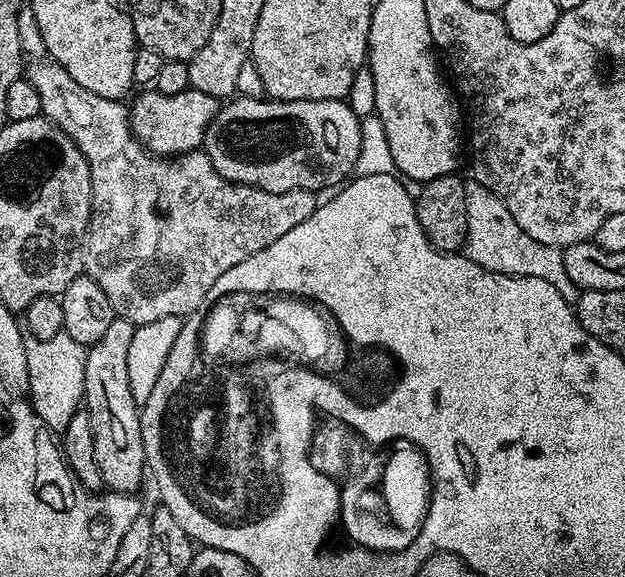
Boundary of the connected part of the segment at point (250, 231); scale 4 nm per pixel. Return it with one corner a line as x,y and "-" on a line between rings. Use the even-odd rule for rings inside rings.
32,60
27,63
26,77
34,84
42,99
42,115
53,122
86,156
90,164
92,181
92,220
88,223
88,239
84,242
84,274
96,281
98,288
106,292
106,300
115,308
119,317
130,320
136,326
150,324
150,320
162,320
162,316
187,316
197,313
204,302
206,292
221,281
233,269
240,267
246,256
270,248
274,240
286,236
286,232
298,228
302,220
310,220
318,205
318,198
311,190
294,192
266,192
257,186
231,182
221,176
210,164
203,149
191,154
181,154
178,160
153,156
141,146
135,135
124,134
124,118
116,110
117,99
100,102
102,96
92,98
90,88
82,88
66,68
51,60
-
140,266
173,266
176,274
170,281
176,285
170,292
162,284
156,290
144,290
140,283

